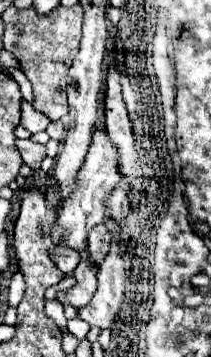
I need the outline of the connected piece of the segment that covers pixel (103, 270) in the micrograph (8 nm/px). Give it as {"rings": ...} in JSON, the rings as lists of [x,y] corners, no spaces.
{"rings":[[[104,220],[104,224],[108,226],[110,234],[112,234],[112,248],[110,254],[106,256],[106,260],[98,266],[98,290],[94,294],[94,298],[82,306],[78,310],[78,316],[82,320],[86,320],[90,326],[98,326],[98,328],[110,328],[110,324],[114,322],[120,304],[122,304],[122,296],[124,296],[124,262],[120,258],[118,252],[118,238],[120,238],[120,224],[114,224],[112,220]]]}

